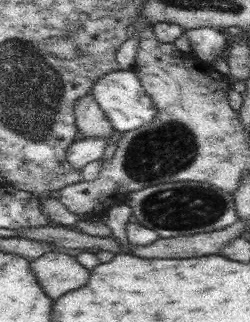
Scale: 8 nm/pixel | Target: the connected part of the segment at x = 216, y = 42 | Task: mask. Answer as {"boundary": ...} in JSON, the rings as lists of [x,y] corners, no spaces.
{"boundary":[[[202,26],[194,30],[186,29],[183,34],[188,38],[194,55],[201,61],[218,61],[225,58],[228,53],[224,30]]]}

